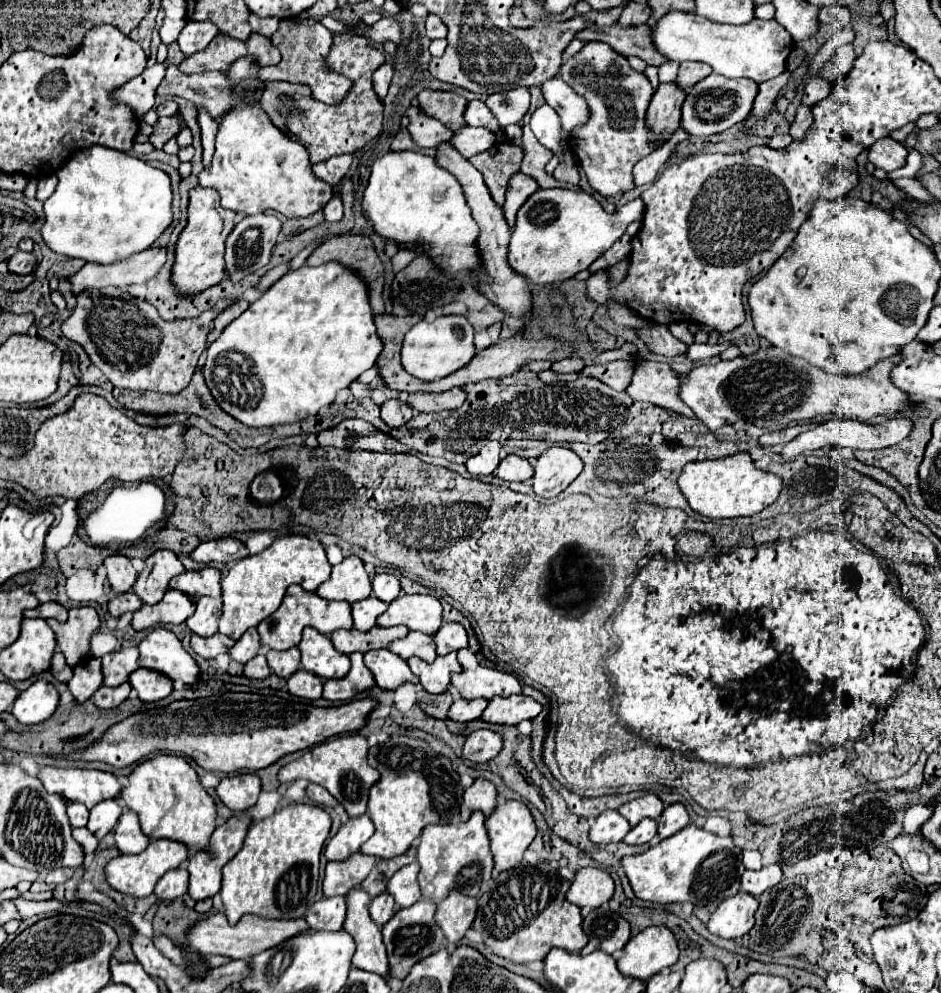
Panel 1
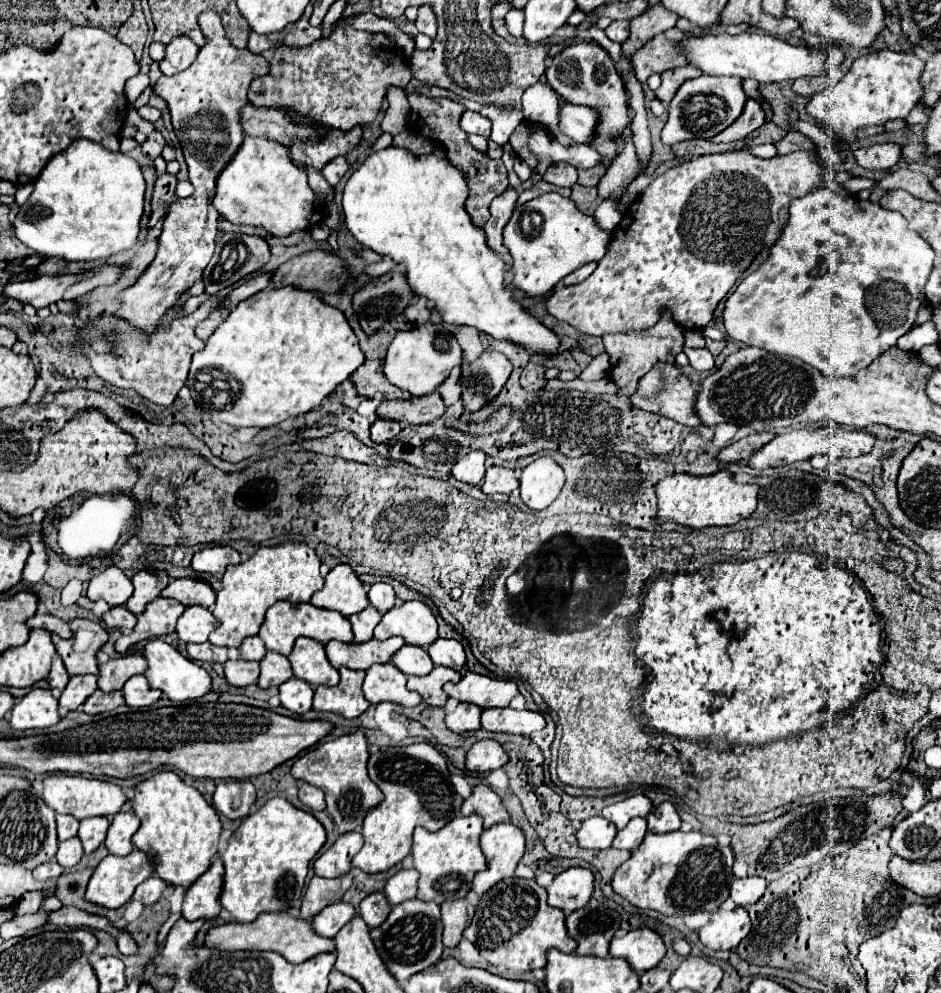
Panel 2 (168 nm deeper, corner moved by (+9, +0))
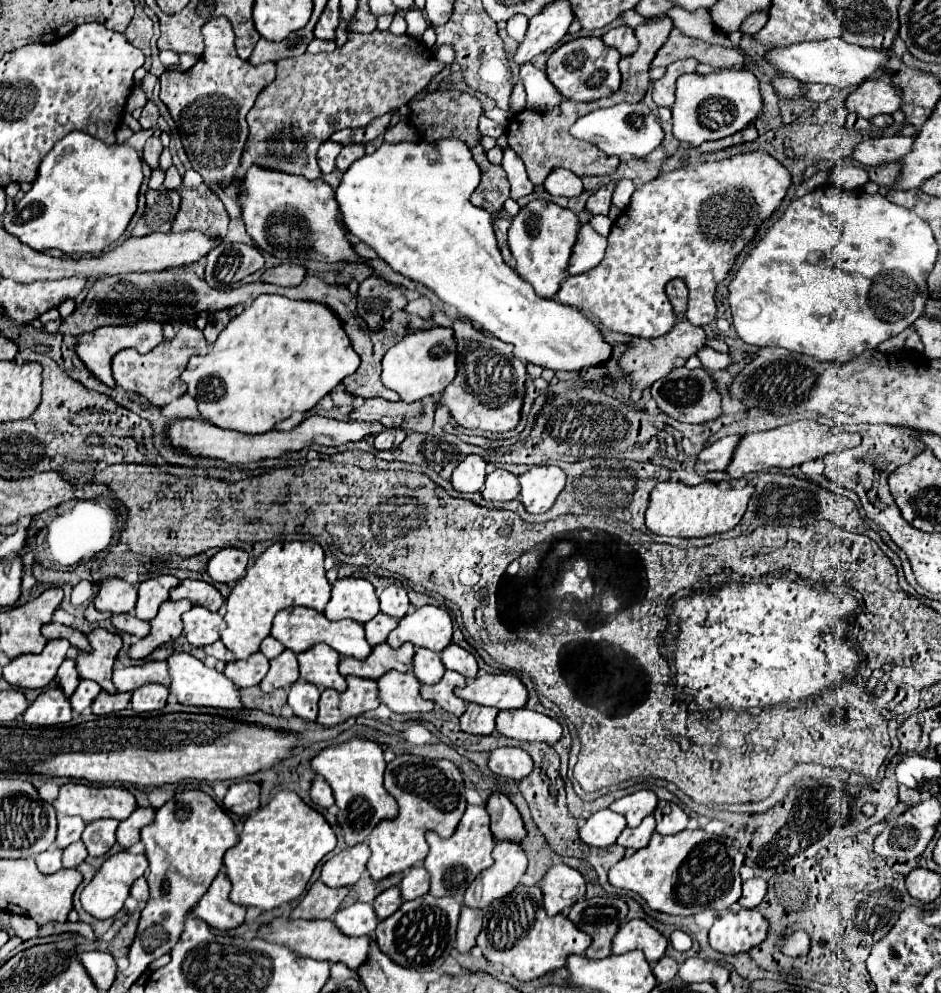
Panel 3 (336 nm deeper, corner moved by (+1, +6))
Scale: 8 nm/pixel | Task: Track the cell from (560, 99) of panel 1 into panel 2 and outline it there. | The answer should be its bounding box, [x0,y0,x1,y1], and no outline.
[559,100,597,144]

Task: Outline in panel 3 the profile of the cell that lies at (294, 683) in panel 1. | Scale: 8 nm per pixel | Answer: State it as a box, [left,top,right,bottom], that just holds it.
[289,680,319,722]

